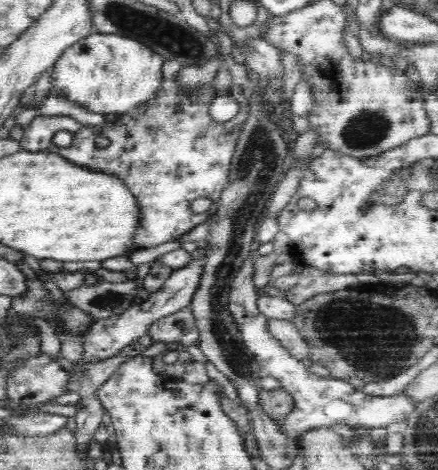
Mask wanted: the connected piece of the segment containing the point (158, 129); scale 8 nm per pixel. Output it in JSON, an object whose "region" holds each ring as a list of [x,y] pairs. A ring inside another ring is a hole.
{"region":[[[175,78],[164,79],[155,98],[123,114],[117,124],[103,127],[83,126],[81,131],[73,134],[74,137],[69,147],[58,147],[51,144],[49,152],[69,160],[75,166],[83,166],[87,170],[101,172],[111,178],[119,178],[119,182],[125,184],[131,194],[135,194],[133,199],[135,199],[138,212],[136,213],[135,230],[129,240],[131,244],[128,245],[126,253],[128,258],[137,249],[157,248],[161,244],[167,244],[169,240],[179,240],[183,234],[191,232],[195,226],[213,218],[218,211],[219,196],[223,186],[227,184],[227,170],[231,166],[235,142],[239,136],[239,130],[247,119],[247,104],[241,104],[241,114],[237,114],[235,120],[218,122],[209,115],[210,103],[214,97],[215,94],[210,85],[201,87],[198,95],[185,97],[177,91]],[[97,136],[105,136],[110,140],[110,144],[105,148],[97,147],[95,144]],[[203,197],[211,200],[210,209],[203,213],[195,213],[190,204],[193,200]]]}

